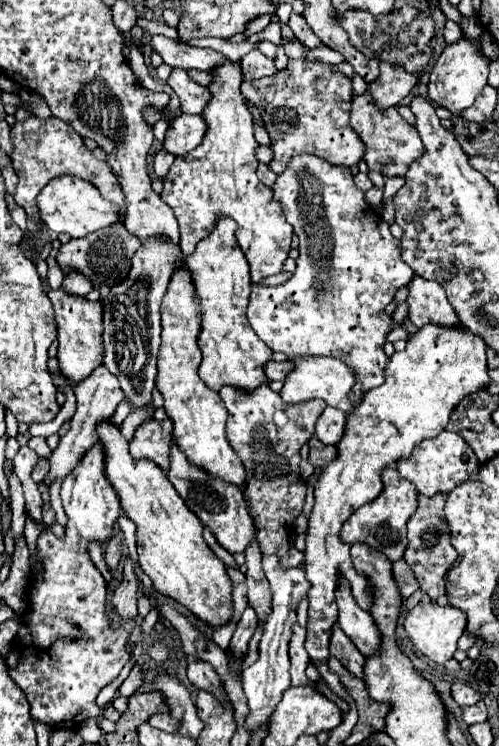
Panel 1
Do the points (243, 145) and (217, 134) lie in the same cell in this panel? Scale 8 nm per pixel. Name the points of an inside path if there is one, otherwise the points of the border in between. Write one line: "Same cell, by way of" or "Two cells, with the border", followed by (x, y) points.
Same cell, by way of (230, 136)

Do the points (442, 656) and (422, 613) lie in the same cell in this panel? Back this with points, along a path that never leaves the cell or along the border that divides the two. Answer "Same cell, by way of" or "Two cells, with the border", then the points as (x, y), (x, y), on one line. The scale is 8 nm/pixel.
Same cell, by way of (423, 636)

